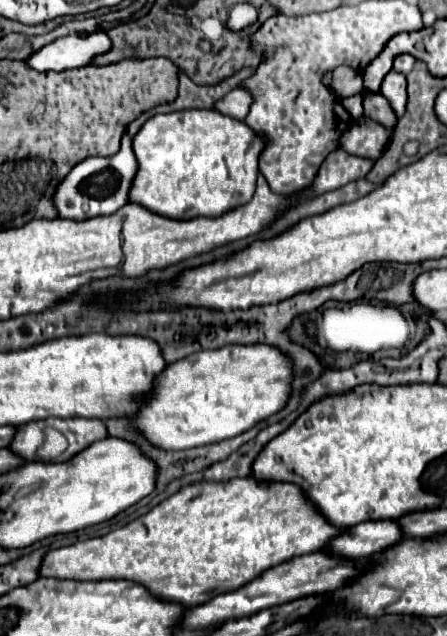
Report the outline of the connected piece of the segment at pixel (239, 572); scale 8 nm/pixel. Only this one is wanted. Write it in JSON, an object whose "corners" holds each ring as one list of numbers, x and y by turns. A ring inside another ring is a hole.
{"corners":[[236,477,228,481,202,481,182,487,178,493,164,499,150,513,134,519,132,523,96,539,80,541,70,547,48,551,40,573,44,577,58,579,132,579,146,585,154,595,170,601,178,601,186,607,202,605,216,595,230,593,244,587,252,579,260,577,266,569,272,569,292,557,322,551,334,537,340,535,340,527,326,521,326,517,314,507,302,493,302,487,284,481,258,481,250,477]]}

